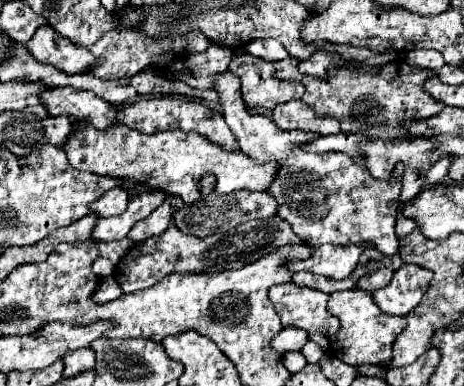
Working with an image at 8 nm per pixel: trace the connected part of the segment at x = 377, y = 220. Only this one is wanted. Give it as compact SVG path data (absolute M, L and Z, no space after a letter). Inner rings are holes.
M229 69L215 75L215 91L219 93L219 101L223 107L223 117L227 125L231 127L233 135L239 141L241 151L255 159L255 163L263 165L269 161L275 161L279 167L275 179L271 181L271 187L267 189L269 195L275 195L275 201L279 203L277 215L291 225L295 235L311 245L319 247L325 243L331 245L373 245L377 251L383 255L395 255L399 251L399 241L395 235L395 217L397 217L397 205L399 205L399 191L401 191L401 181L389 179L389 181L377 181L367 175L365 169L357 167L351 157L343 153L309 153L303 151L303 143L311 143L315 137L315 131L283 131L279 129L269 117L247 111L241 91L239 91L239 77L231 73Z

